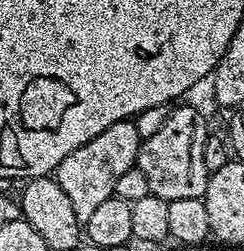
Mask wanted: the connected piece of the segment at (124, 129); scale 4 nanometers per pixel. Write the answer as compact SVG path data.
M133 122L113 123L104 129L104 133L100 133L100 137L92 137L88 145L80 145L80 149L68 153L68 157L60 161L56 178L68 201L72 201L72 209L79 221L92 217L103 201L114 198L116 181L120 181L120 176L137 164L138 148L142 146L142 140Z

